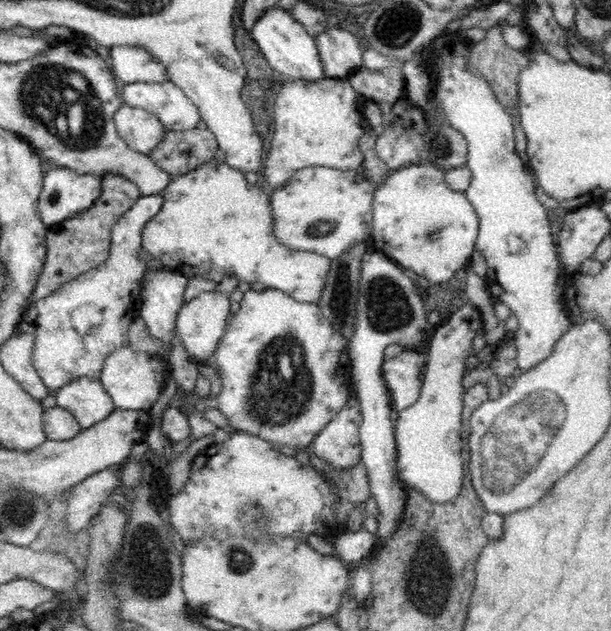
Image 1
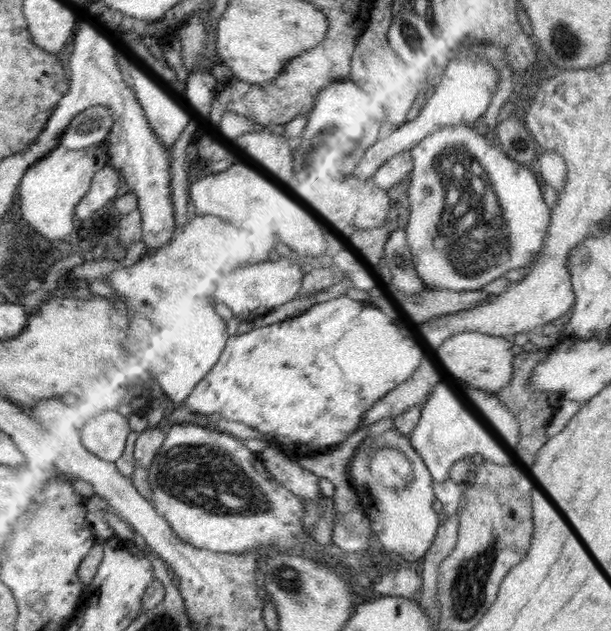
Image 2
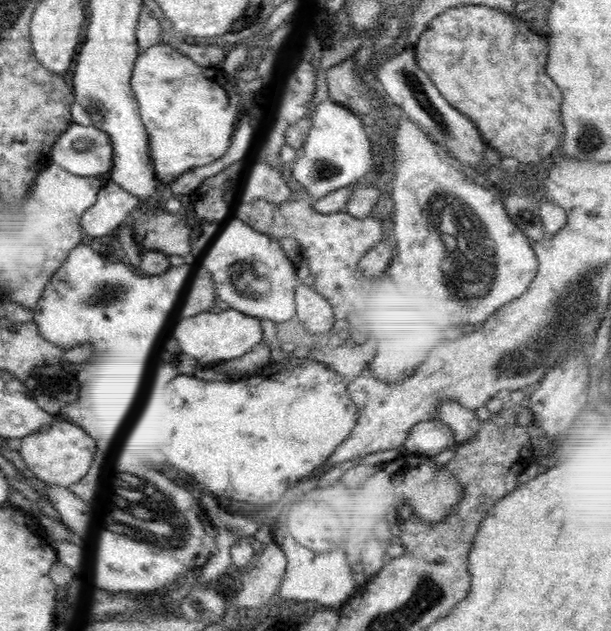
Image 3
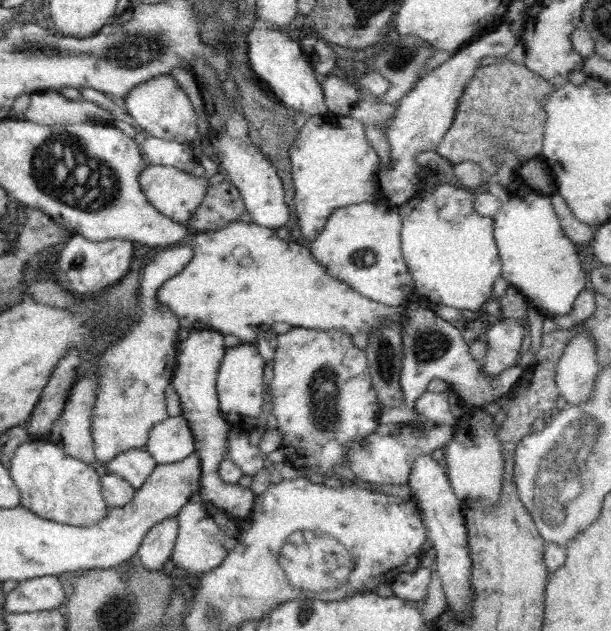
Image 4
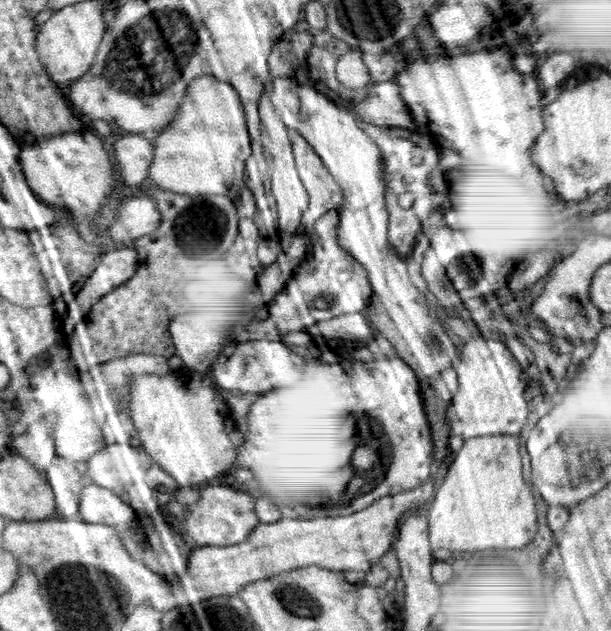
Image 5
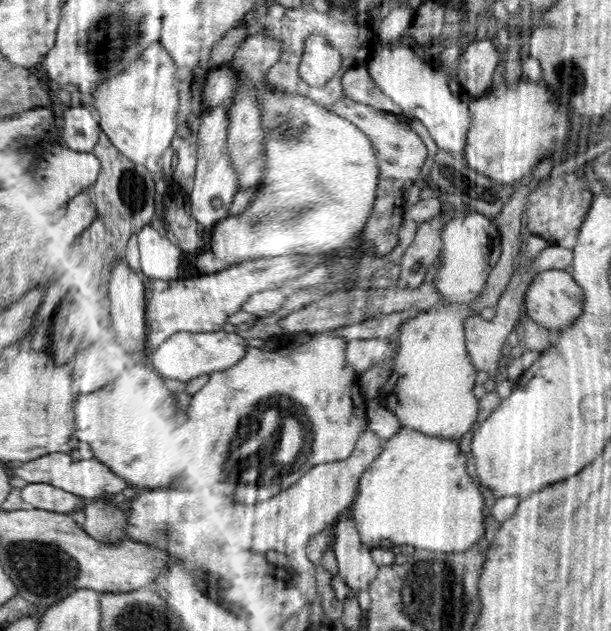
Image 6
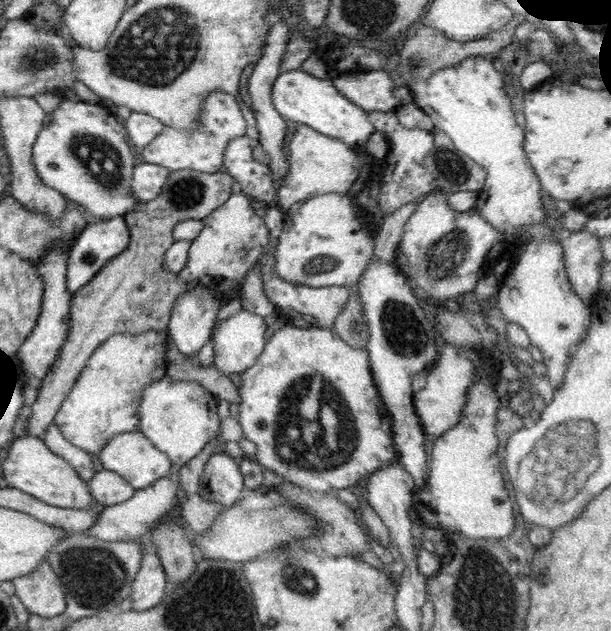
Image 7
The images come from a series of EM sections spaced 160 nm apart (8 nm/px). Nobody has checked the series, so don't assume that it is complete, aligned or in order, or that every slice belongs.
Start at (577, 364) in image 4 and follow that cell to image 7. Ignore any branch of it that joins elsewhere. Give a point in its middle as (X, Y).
(467, 99)

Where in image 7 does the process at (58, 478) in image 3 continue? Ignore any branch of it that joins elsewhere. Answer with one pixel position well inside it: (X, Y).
(107, 488)

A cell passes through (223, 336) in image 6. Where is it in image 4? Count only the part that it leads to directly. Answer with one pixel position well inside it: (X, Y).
(240, 388)

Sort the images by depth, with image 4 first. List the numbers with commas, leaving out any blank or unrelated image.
4, 1, 7, 5, 6, 2, 3

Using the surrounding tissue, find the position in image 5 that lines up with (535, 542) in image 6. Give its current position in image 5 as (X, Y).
(587, 533)

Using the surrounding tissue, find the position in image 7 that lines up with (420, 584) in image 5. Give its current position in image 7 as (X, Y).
(405, 562)

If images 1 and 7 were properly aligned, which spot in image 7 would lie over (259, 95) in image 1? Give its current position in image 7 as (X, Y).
(273, 141)

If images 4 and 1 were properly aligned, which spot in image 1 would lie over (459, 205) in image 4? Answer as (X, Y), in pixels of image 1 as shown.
(437, 177)

